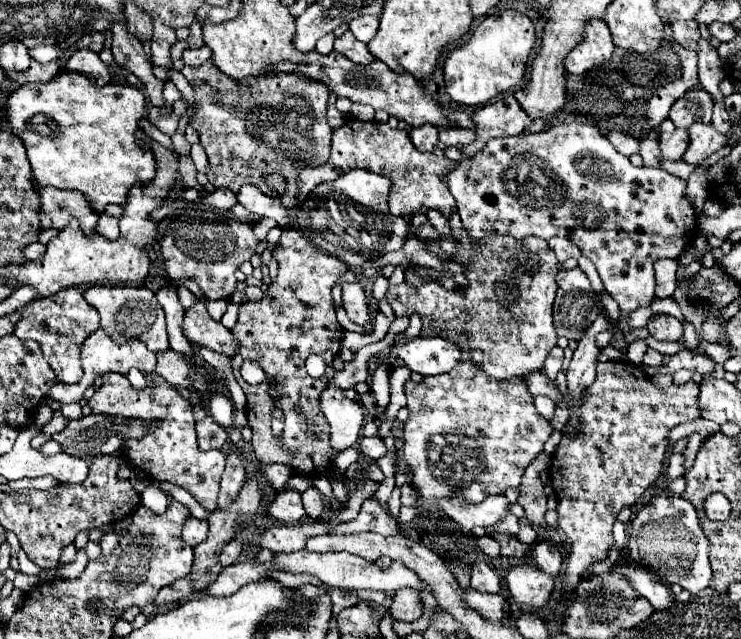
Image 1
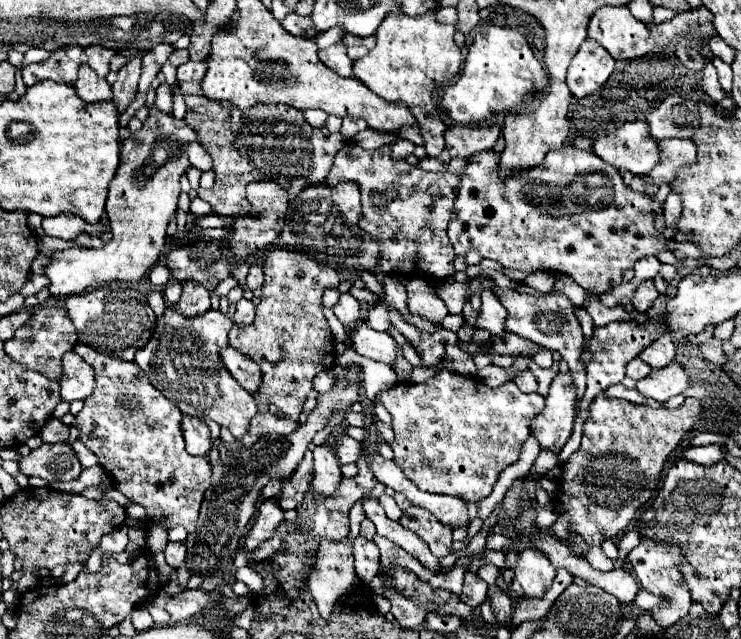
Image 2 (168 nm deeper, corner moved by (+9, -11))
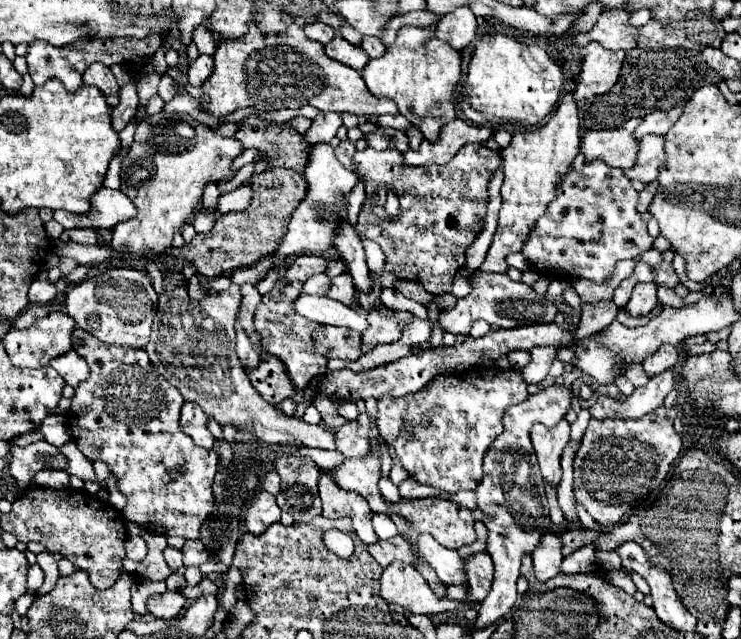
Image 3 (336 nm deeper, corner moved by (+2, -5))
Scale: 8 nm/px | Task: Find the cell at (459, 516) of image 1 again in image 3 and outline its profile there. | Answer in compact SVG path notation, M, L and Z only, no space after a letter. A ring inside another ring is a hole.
M367 412L359 414L357 420L347 422L337 430L337 450L343 452L347 458L363 458L371 446L383 446L383 440L377 438L375 442L369 438L371 430L371 418L367 418Z

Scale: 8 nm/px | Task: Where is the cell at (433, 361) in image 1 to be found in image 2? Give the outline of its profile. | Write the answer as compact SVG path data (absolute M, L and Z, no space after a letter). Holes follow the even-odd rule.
M354 326L350 328L350 346L356 354L392 364L394 362L394 346L396 340L386 332L376 332L370 326Z

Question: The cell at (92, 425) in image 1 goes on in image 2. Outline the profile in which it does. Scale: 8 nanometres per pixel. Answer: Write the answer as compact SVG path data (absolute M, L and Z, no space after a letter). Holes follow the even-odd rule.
M66 442L58 444L42 444L40 448L32 450L28 456L22 456L18 468L24 476L32 478L38 476L50 482L68 482L76 480L82 472L82 466Z

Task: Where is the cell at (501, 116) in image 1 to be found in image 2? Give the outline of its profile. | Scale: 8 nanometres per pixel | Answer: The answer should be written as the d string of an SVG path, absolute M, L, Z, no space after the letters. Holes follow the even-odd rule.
M452 126L446 130L446 150L450 156L474 156L476 152L490 150L500 136L500 126Z

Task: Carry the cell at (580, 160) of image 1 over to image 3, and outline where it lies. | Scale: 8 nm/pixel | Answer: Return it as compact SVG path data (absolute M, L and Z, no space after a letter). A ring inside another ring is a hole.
M585 162L583 168L569 166L567 174L559 180L559 190L547 214L543 214L535 228L531 228L529 244L523 244L523 254L529 264L551 278L569 280L569 278L587 278L597 284L607 282L613 276L615 264L625 258L635 258L653 246L653 238L647 232L647 222L637 212L637 190L625 178L623 170L607 166L605 162Z

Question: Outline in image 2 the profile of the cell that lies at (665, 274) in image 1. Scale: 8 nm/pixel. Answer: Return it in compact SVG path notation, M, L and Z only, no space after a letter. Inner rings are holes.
M646 280L642 284L638 284L634 296L632 296L632 308L634 312L640 312L640 314L646 314L648 308L652 306L652 302L660 296L660 292L654 288L654 282L652 280Z

